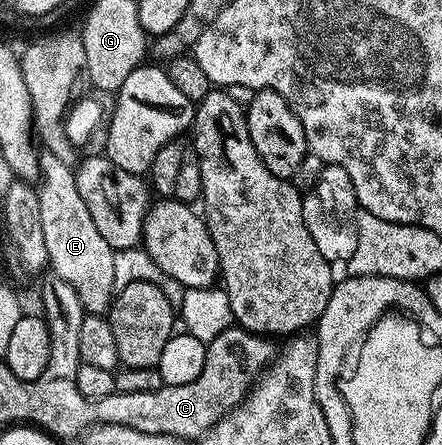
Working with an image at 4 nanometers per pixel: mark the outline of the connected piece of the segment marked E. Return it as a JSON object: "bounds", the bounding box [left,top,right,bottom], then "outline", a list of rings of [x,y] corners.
{"bounds":[37,152,115,314],"outline":[[[46,152],[40,160],[41,186],[43,185],[43,187],[37,196],[50,268],[52,271],[54,270],[56,278],[64,280],[66,286],[74,291],[86,314],[104,314],[112,302],[115,291],[113,279],[114,248],[95,227],[87,205],[84,204],[79,195],[74,170],[49,152]]]}

